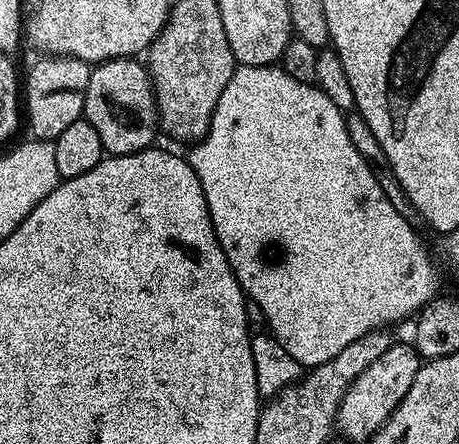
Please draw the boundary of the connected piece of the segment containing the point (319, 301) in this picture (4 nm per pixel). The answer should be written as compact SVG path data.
M236 65L233 76L229 80L229 84L225 84L225 92L221 92L221 100L217 100L217 108L213 112L213 120L211 126L207 130L207 137L194 143L190 147L189 161L193 172L197 172L197 180L201 180L201 188L205 192L205 204L209 204L209 216L213 220L213 228L217 232L217 240L221 244L221 248L225 252L225 256L229 260L229 268L233 268L233 272L239 281L239 287L243 289L244 295L250 301L261 304L261 312L265 312L265 320L267 321L266 329L281 344L281 348L285 348L285 352L289 352L289 356L293 356L293 360L300 362L305 368L320 366L329 360L333 360L333 356L337 356L340 352L345 352L345 348L349 348L349 344L353 344L353 340L361 340L361 336L365 336L374 330L382 330L384 328L394 327L394 322L399 322L402 318L410 319L412 316L418 315L419 311L436 297L439 286L439 274L435 271L435 266L431 263L431 254L427 251L425 243L419 239L419 234L415 231L416 227L409 220L405 220L405 216L401 216L401 212L397 212L397 208L393 208L393 204L389 204L389 196L385 196L385 192L381 192L381 184L377 184L377 176L373 176L373 172L369 168L369 164L365 164L365 156L361 156L361 152L357 152L356 145L349 138L349 128L347 127L347 119L344 111L339 111L339 106L326 94L323 90L318 90L318 85L302 82L301 80L293 80L293 76L289 76L278 65L273 66L240 66Z

